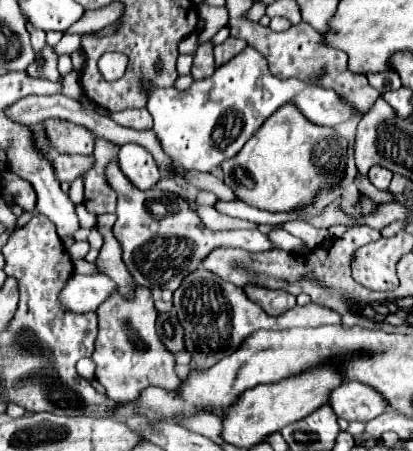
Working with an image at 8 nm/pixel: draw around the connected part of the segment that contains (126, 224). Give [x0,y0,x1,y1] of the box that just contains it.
[107,161,273,291]

